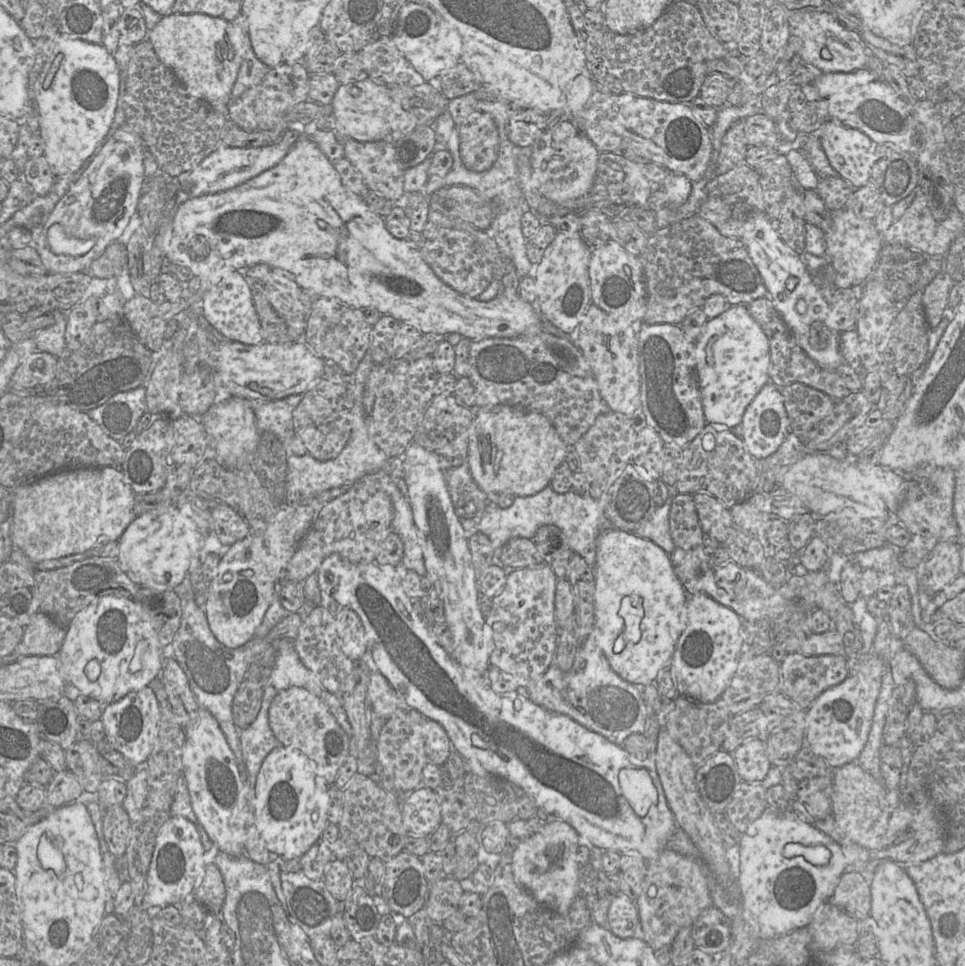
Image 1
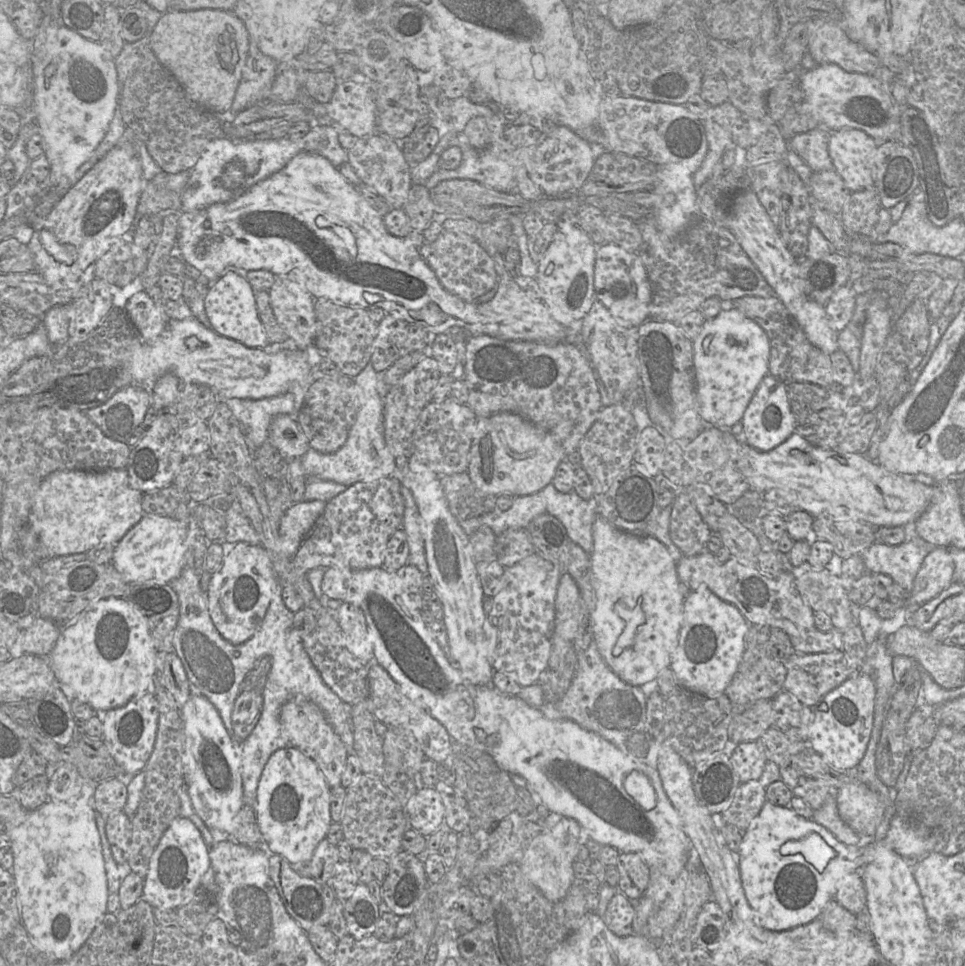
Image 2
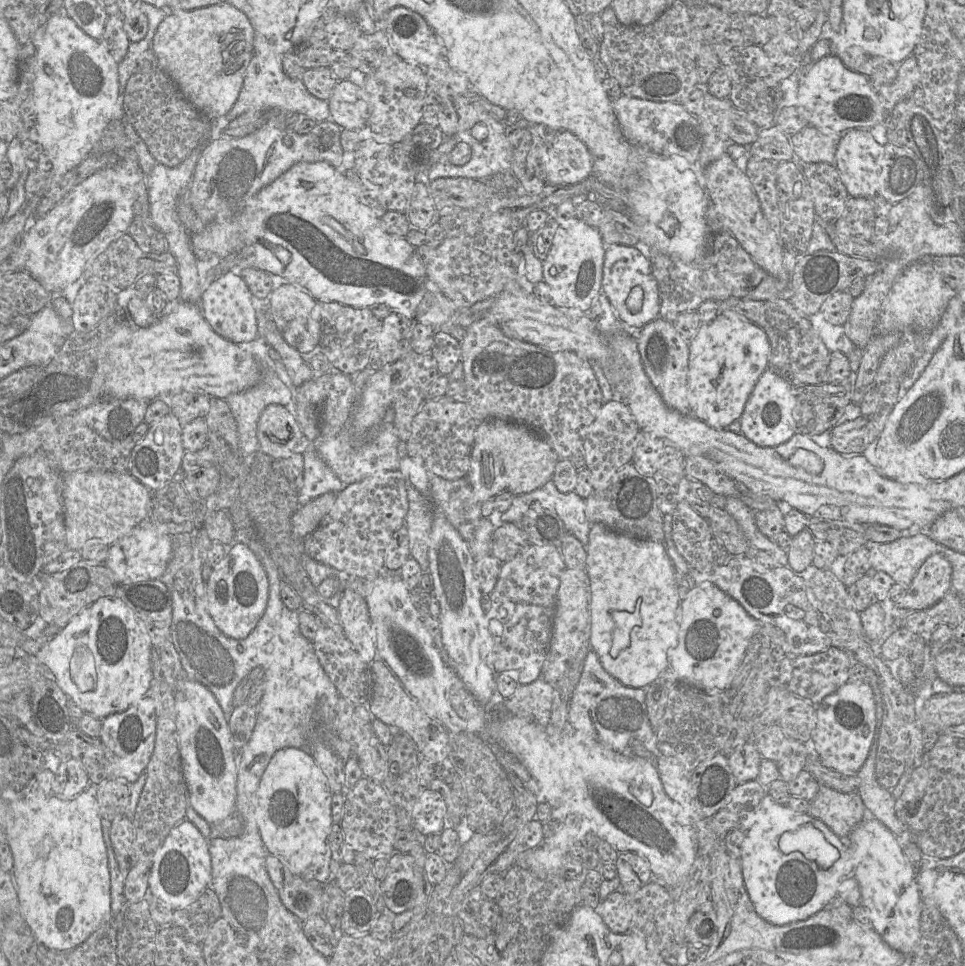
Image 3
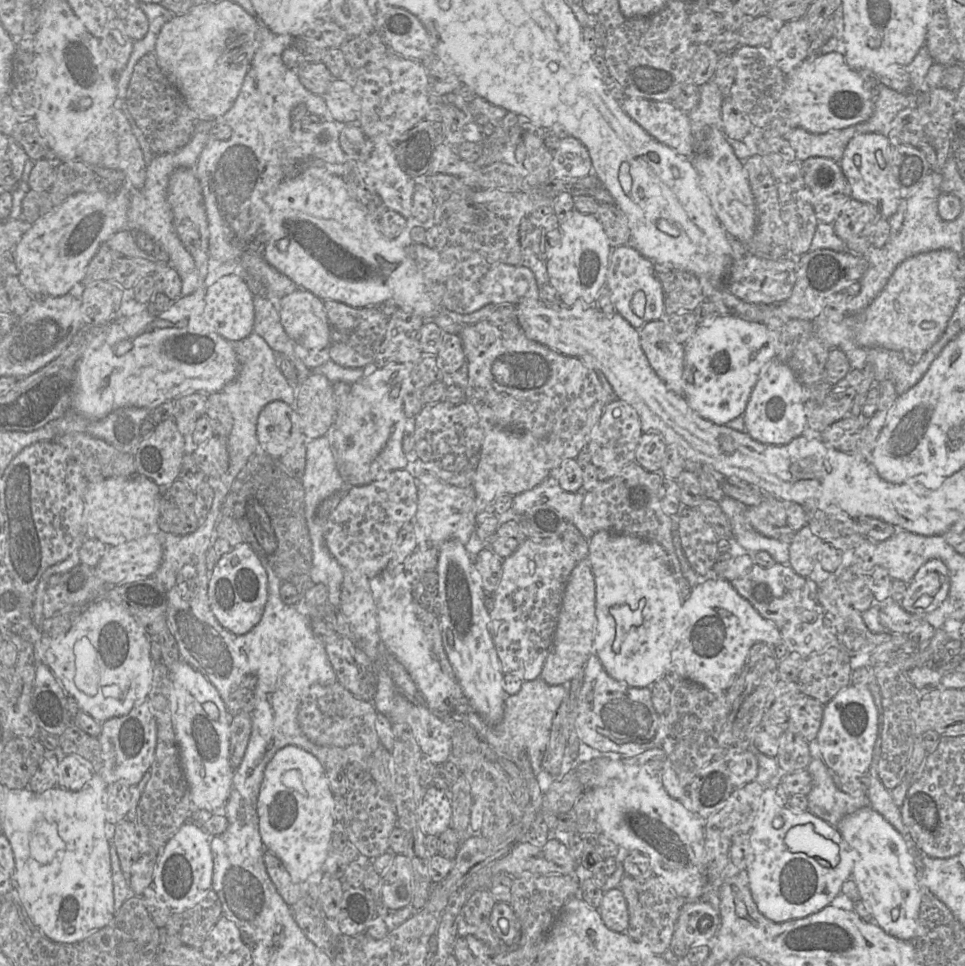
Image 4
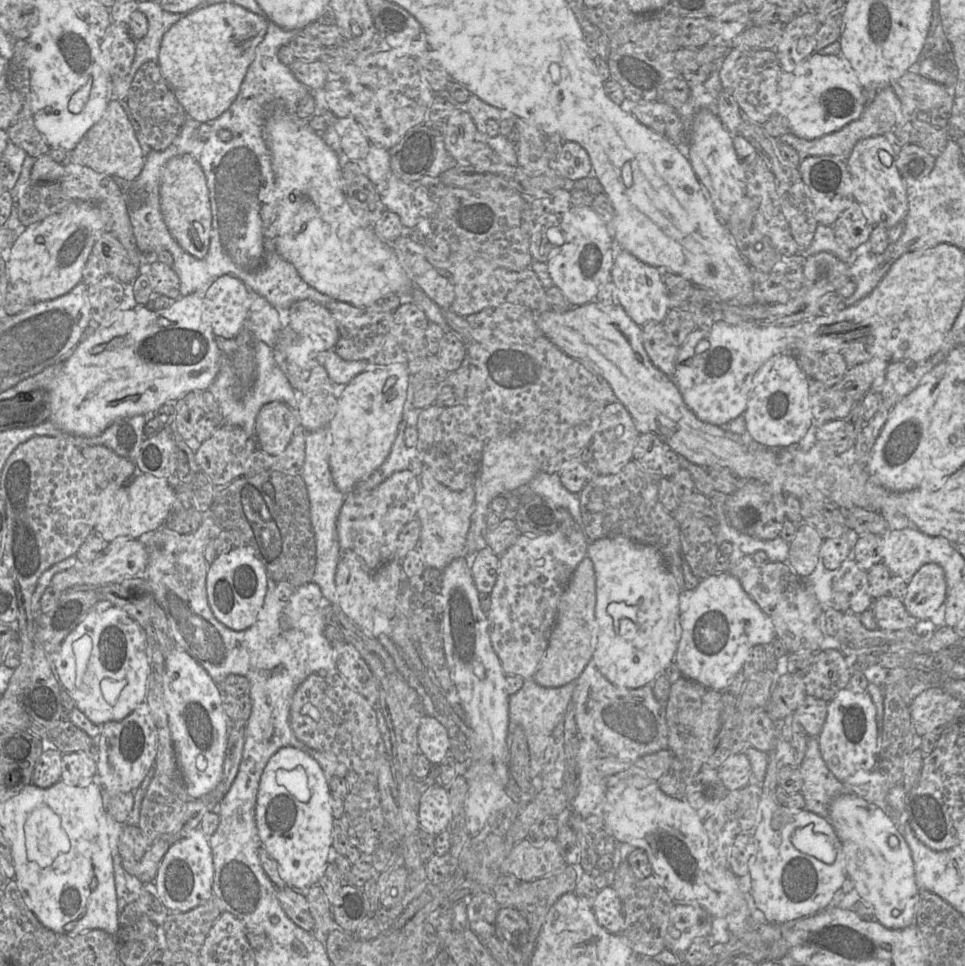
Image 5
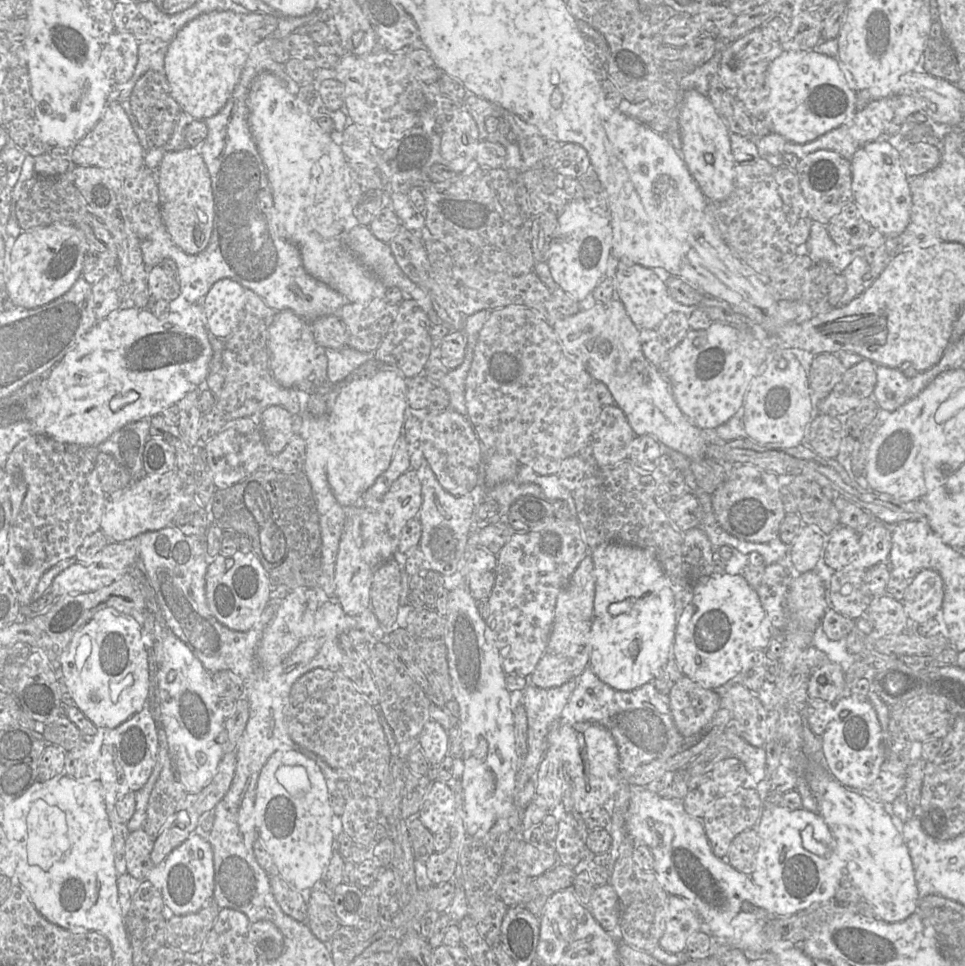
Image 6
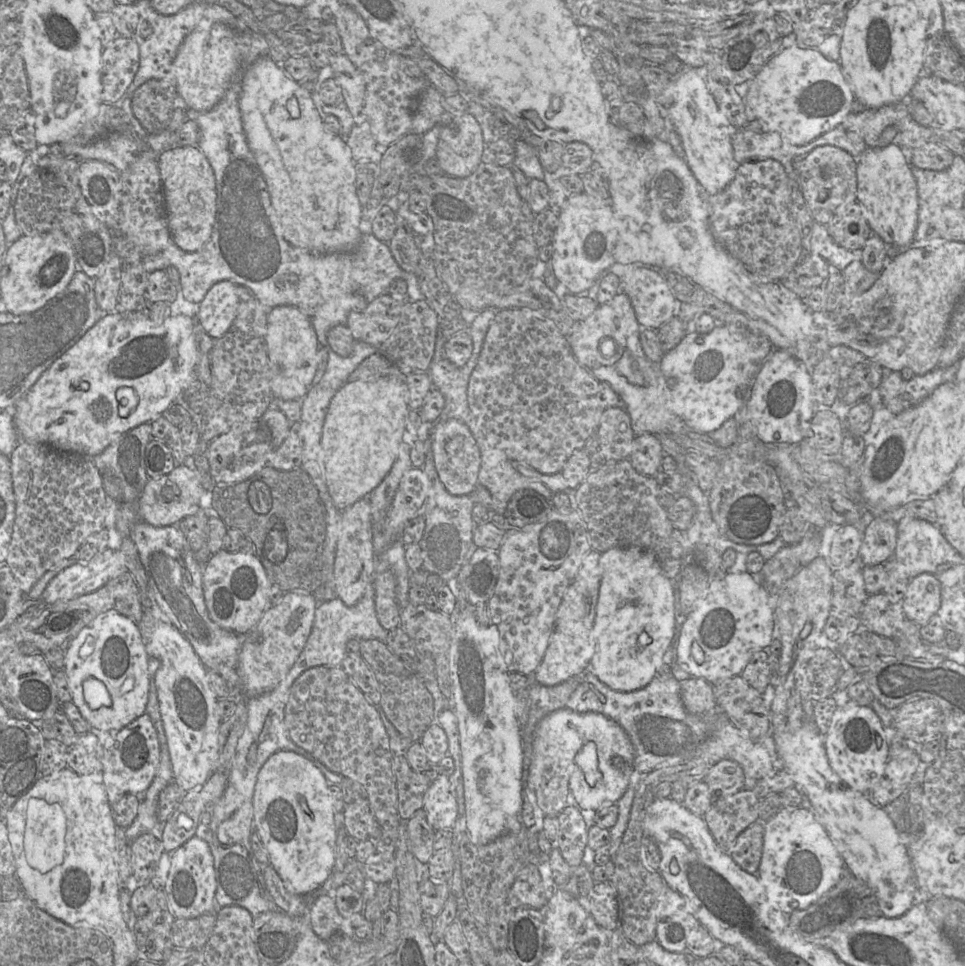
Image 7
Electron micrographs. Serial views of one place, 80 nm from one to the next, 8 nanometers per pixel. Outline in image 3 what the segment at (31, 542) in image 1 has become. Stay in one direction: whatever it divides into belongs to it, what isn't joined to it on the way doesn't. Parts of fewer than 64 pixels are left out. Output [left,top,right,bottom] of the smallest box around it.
[61,471,152,550]

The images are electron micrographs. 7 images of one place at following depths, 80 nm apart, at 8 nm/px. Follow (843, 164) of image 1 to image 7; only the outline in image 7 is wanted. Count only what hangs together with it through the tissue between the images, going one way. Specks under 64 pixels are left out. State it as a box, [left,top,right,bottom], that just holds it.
[856,145,918,247]

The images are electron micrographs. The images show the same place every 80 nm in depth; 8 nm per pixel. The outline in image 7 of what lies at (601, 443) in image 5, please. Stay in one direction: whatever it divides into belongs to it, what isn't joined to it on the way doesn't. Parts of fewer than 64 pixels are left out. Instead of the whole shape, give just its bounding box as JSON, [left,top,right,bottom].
[596,408,635,461]

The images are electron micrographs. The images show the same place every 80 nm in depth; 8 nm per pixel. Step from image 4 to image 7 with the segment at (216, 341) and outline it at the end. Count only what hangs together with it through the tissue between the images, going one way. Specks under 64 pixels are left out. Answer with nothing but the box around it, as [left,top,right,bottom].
[13,309,198,458]

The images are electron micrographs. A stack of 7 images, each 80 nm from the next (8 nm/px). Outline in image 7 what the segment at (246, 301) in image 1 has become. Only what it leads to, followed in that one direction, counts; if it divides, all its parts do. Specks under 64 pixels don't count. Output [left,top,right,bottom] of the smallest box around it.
[196,281,239,338]

